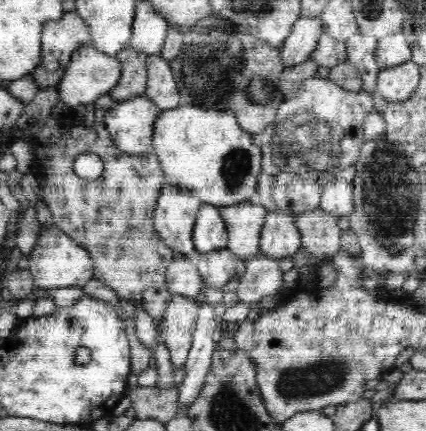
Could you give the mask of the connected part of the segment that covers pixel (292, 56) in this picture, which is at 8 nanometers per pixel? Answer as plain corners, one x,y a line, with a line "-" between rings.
300,17
290,35
285,39
285,45
280,49
281,59
286,68
310,59
325,29
320,18

